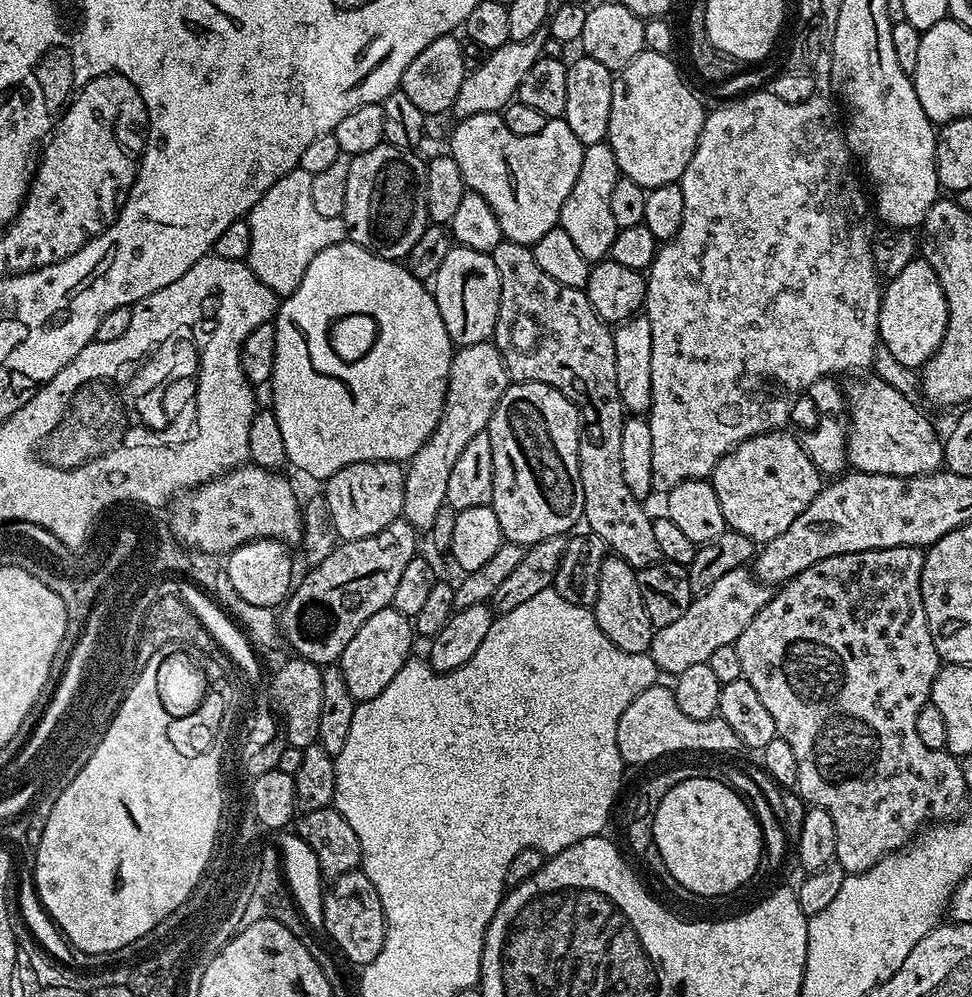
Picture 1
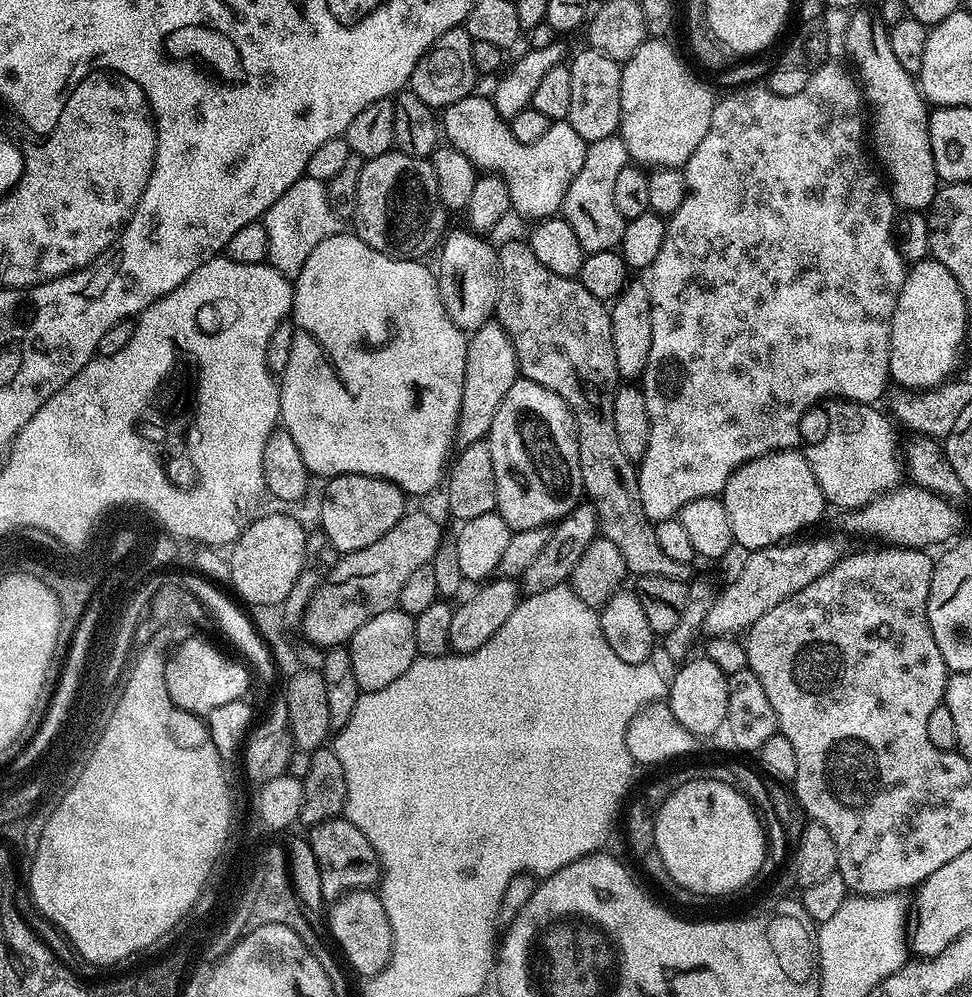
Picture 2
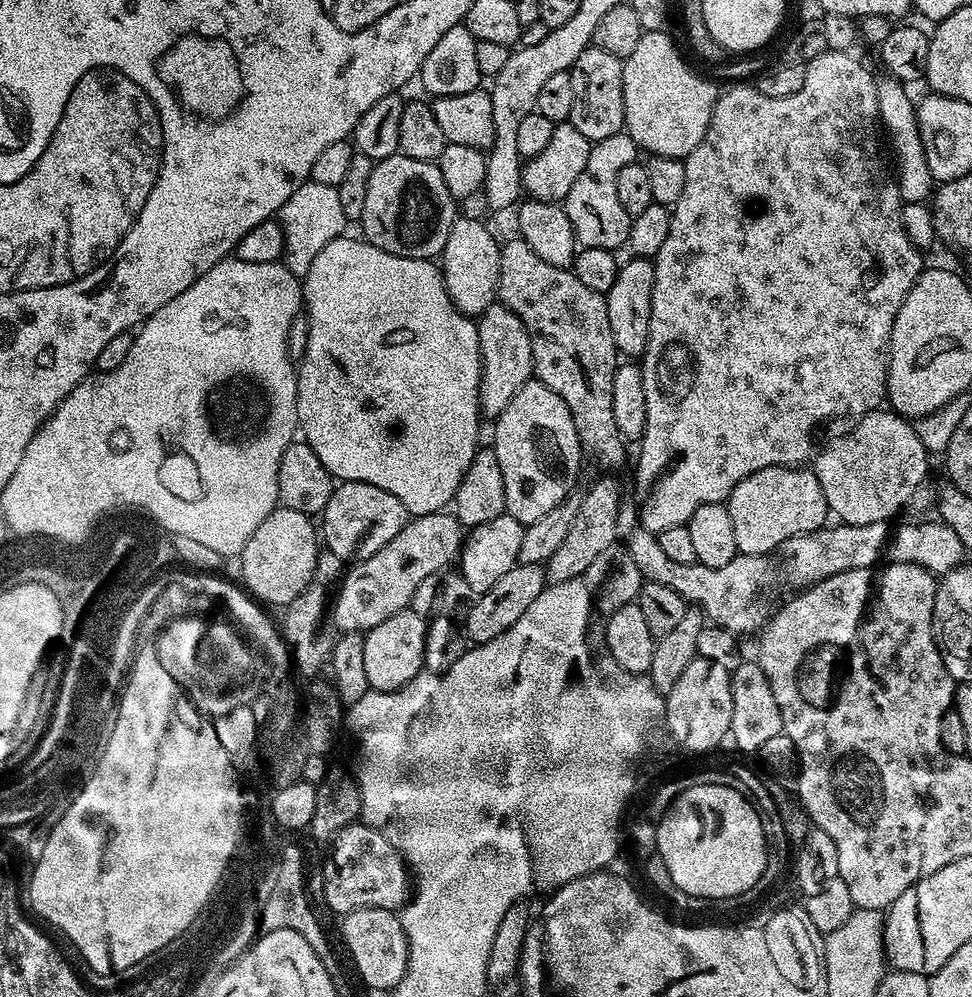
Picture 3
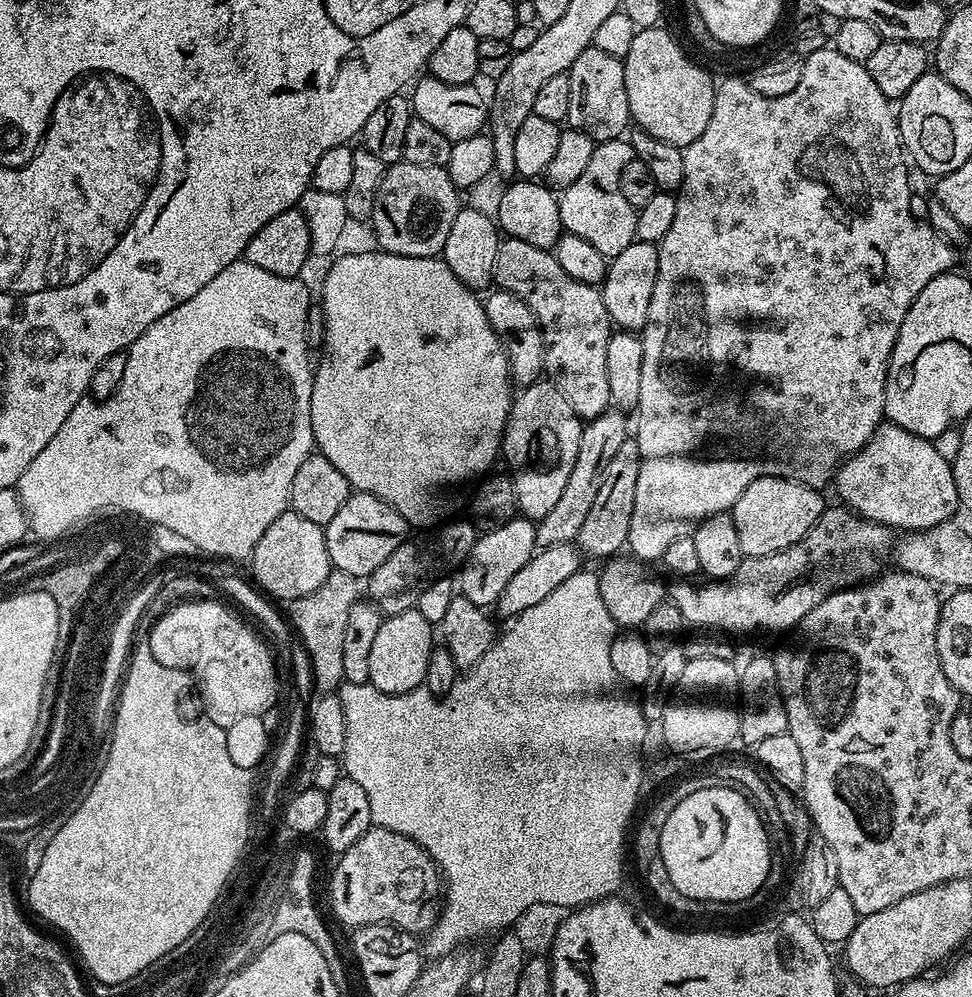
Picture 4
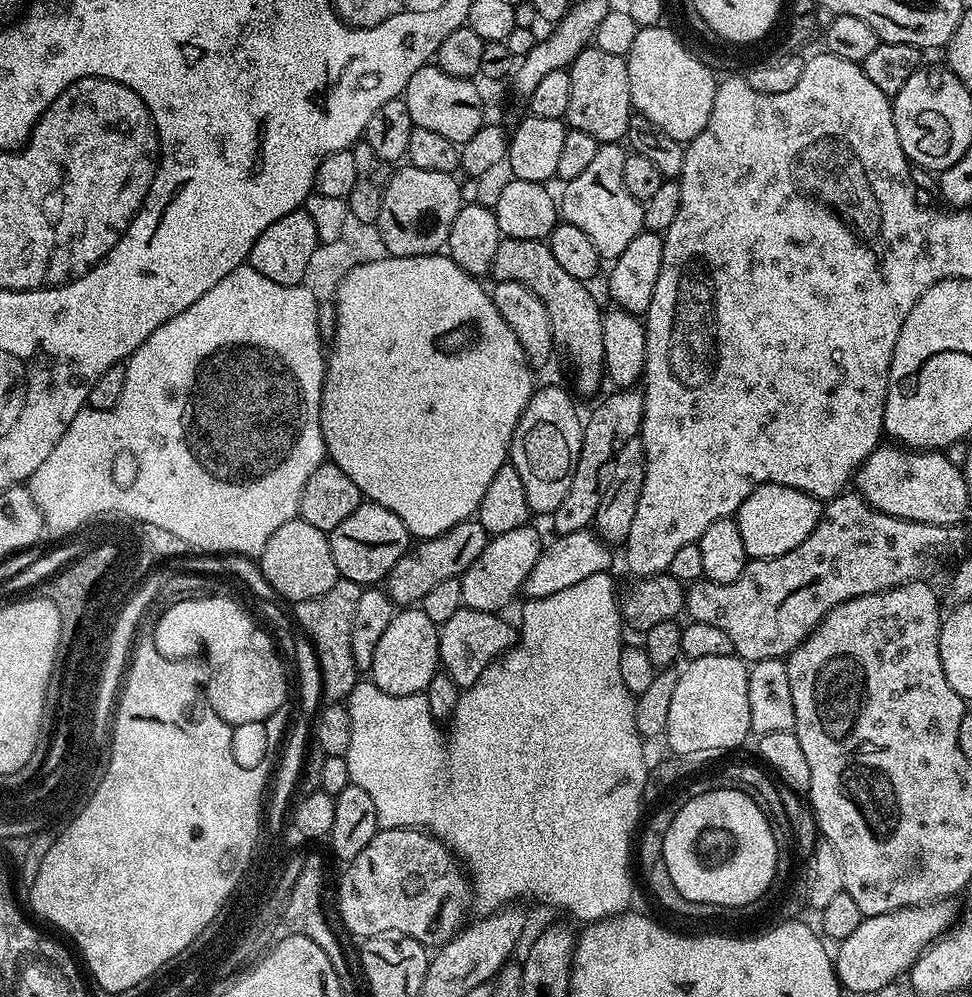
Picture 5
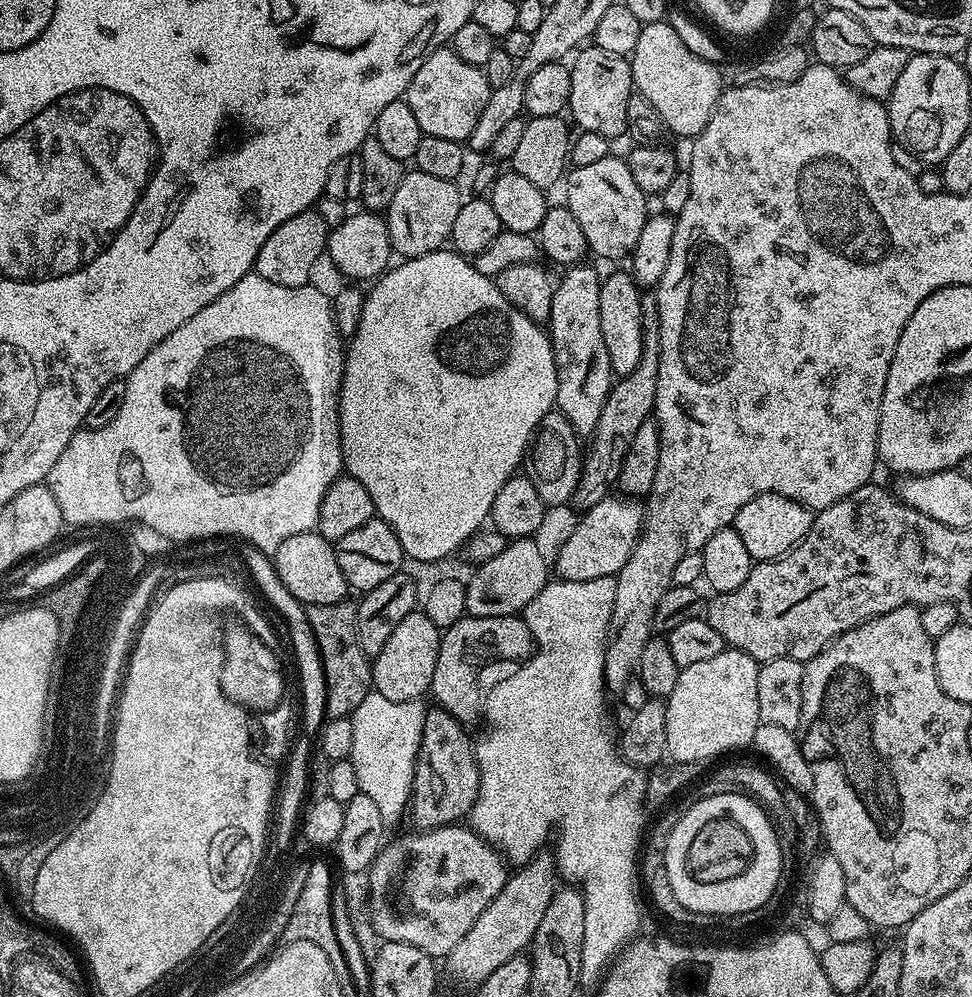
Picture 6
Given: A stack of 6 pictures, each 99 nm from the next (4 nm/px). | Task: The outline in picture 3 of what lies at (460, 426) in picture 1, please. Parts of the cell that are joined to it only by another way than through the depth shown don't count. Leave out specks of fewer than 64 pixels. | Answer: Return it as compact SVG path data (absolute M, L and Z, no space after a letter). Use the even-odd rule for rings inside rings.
M499 302L486 306L484 313L478 317L476 329L481 362L480 411L485 421L492 422L502 414L502 410L506 410L506 406L510 406L510 398L518 394L520 387L533 379L530 338L518 314Z

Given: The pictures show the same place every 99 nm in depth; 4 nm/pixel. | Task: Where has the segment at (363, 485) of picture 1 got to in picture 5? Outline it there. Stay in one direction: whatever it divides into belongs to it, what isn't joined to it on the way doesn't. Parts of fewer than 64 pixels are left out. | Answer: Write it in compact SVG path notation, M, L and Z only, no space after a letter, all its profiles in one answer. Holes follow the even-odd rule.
M361 502L350 518L334 526L334 530L328 533L328 541L337 573L343 579L362 586L379 585L387 577L388 571L410 551L410 537L402 518L386 510L386 506L371 502Z

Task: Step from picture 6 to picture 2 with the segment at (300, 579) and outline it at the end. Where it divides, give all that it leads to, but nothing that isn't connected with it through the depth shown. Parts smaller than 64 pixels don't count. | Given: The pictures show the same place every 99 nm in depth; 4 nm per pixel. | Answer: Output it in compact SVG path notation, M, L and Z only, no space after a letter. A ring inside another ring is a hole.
M272 512L269 516L258 517L249 528L247 525L241 531L231 545L228 557L231 591L248 606L283 603L294 582L298 582L298 574L302 574L304 559L308 557L307 537L306 528L284 512Z

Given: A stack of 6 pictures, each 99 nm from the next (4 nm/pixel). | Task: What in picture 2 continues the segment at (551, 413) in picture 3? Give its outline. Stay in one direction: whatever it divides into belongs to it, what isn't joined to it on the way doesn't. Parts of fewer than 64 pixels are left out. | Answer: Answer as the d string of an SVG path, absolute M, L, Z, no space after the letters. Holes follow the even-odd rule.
M516 379L514 386L506 390L506 398L502 398L498 414L494 414L486 439L490 446L490 458L494 458L496 511L509 528L521 532L555 525L582 503L584 483L578 458L580 443L576 437L576 418L565 400L554 394L554 390L546 390L546 386L538 386L538 382L533 380Z

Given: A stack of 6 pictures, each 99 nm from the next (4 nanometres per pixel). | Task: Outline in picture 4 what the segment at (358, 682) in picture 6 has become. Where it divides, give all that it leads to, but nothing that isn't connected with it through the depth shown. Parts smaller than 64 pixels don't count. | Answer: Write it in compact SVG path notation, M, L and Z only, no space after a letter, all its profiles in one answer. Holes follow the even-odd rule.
M333 568L331 574L314 590L314 594L306 594L302 598L291 601L287 605L286 619L291 631L298 637L299 643L308 652L312 663L314 688L320 694L332 694L345 683L342 668L342 646L346 631L346 621L350 618L350 606L354 606L362 598L361 577L346 574L346 570Z

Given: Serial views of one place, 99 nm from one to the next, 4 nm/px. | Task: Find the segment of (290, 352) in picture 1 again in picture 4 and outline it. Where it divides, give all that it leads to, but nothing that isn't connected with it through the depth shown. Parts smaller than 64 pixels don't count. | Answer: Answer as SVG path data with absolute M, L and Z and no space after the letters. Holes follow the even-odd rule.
M375 251L352 252L349 256L337 255L324 276L324 289L318 296L318 303L324 309L324 343L319 353L320 360L318 356L318 363L312 373L310 394L312 439L315 451L325 456L355 491L382 498L382 502L394 506L394 510L398 510L398 514L402 514L402 518L410 526L435 525L447 517L444 515L451 510L452 503L456 500L455 492L483 477L501 455L504 427L514 399L514 381L508 370L508 355L504 353L504 344L494 326L490 326L490 318L486 318L481 297L457 278L443 258L396 256L393 252Z

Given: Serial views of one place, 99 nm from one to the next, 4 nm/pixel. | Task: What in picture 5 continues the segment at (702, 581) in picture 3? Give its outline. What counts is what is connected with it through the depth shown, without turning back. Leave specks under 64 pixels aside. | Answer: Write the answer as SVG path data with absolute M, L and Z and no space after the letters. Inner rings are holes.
M845 490L823 505L818 526L794 550L768 560L749 559L734 582L696 582L686 592L686 612L692 620L718 626L730 637L732 651L745 662L787 658L839 604L859 596L885 592L911 580L924 580L936 547L948 540L949 529L938 524L894 518L865 502L856 490Z

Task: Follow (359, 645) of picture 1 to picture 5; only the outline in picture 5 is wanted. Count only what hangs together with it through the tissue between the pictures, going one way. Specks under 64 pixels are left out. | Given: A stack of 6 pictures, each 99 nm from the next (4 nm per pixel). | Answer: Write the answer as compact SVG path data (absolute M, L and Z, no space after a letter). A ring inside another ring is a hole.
M404 606L390 618L390 626L386 626L378 646L374 646L374 658L370 669L370 680L378 686L378 690L386 690L386 694L409 696L410 694L427 693L430 678L438 674L440 662L440 629L418 606Z

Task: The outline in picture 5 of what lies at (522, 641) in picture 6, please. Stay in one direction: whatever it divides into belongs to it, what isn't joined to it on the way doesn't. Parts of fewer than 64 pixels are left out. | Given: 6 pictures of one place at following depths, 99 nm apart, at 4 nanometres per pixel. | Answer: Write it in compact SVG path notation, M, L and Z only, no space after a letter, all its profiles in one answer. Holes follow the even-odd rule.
M462 606L445 624L439 625L440 662L443 671L462 690L469 688L482 674L482 670L497 663L504 653L517 643L517 629L511 628L504 618L503 615L494 612L483 612Z

